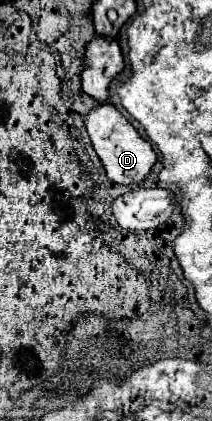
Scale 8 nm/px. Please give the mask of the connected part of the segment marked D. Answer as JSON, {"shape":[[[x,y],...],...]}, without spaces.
{"shape":[[[98,104],[84,120],[86,130],[90,134],[90,140],[94,144],[94,150],[98,158],[102,160],[106,174],[112,182],[124,184],[124,186],[140,186],[148,174],[152,172],[152,166],[156,164],[156,154],[146,142],[138,130],[112,106],[112,104]]]}

